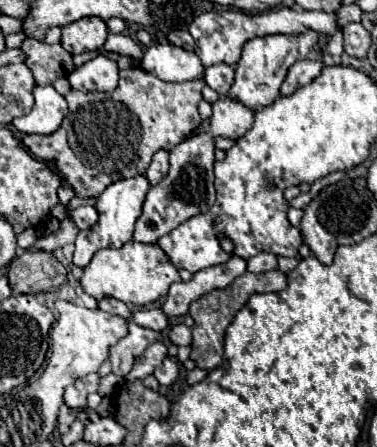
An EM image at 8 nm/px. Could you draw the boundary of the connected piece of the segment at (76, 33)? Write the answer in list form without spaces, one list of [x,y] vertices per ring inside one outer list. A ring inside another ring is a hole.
[[[97,16],[81,18],[61,28],[61,46],[73,56],[91,52],[105,44],[107,34],[109,30],[101,18]]]

